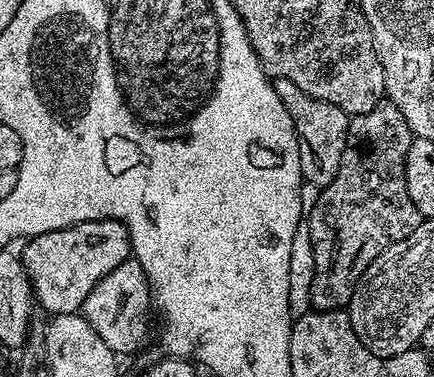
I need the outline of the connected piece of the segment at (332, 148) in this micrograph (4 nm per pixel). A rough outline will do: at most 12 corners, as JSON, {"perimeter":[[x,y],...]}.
{"perimeter":[[275,79],[300,138],[300,177],[338,176],[350,115]]}

